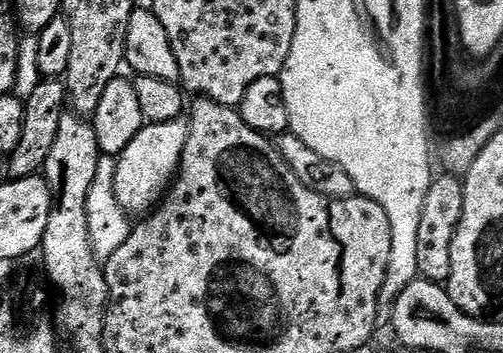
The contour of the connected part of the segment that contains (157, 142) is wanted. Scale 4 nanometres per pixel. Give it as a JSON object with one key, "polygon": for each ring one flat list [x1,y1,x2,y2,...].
{"polygon":[[178,119,171,123,146,124,139,135,127,143,125,150,117,157,115,171,115,199,125,213,145,215,160,202,181,168,183,147,188,138,188,120]]}

